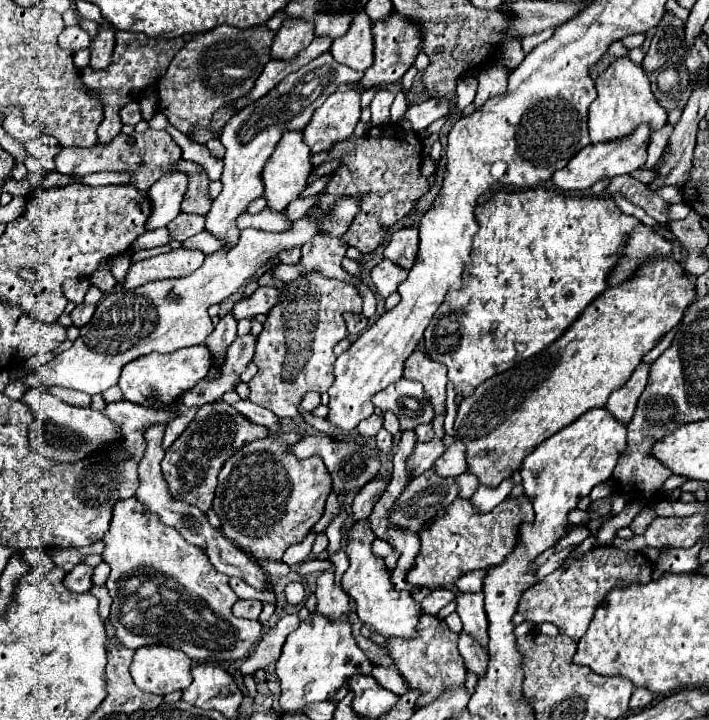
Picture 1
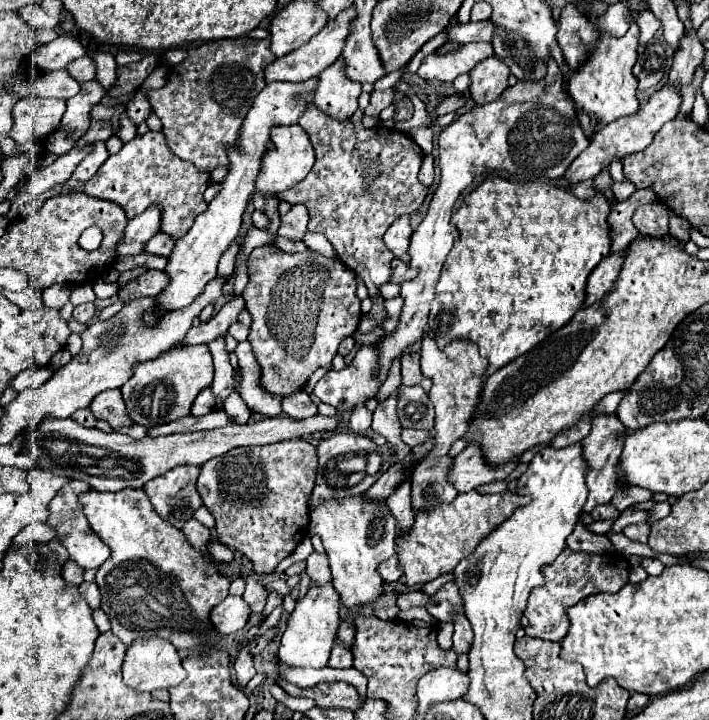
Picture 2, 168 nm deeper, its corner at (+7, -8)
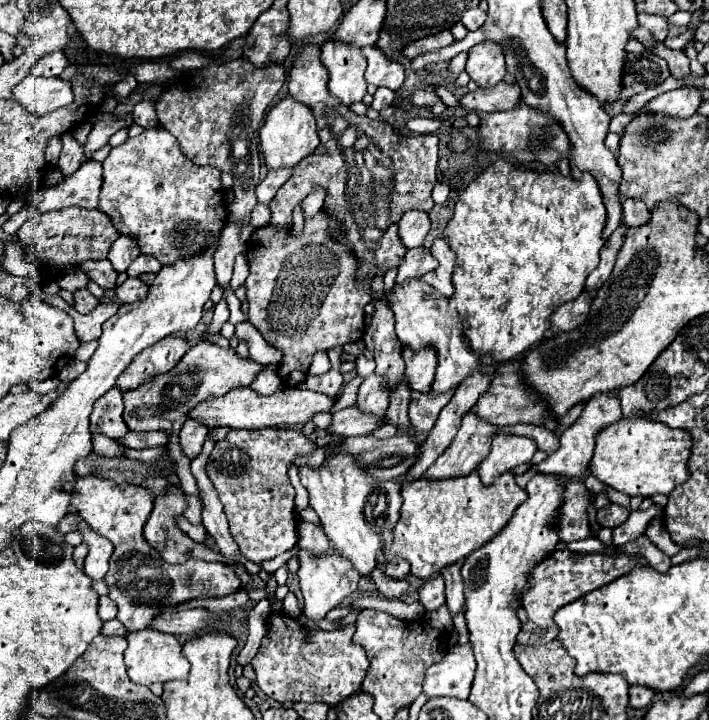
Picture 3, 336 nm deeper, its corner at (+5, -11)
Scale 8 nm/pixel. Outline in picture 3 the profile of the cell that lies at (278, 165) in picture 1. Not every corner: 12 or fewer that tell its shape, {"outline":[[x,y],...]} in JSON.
{"outline":[[292,98],[260,128],[266,170],[294,168],[318,148],[316,120]]}

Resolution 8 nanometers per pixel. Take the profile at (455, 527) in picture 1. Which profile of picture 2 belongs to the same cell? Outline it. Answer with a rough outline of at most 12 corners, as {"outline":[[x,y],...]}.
{"outline":[[458,493],[396,537],[402,583],[452,573],[530,497]]}

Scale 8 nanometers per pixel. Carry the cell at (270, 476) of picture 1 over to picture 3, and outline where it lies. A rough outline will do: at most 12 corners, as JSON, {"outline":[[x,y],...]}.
{"outline":[[290,428],[232,430],[208,460],[250,562],[298,544]]}

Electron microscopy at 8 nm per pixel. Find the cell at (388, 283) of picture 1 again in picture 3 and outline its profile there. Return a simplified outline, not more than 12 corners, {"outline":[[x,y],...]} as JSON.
{"outline":[[412,248],[398,264],[396,284],[418,280],[436,260],[428,248]]}

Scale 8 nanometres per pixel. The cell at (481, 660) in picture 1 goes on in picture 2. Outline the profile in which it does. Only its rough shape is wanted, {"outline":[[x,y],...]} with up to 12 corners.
{"outline":[[454,615],[454,651],[468,653],[472,629],[466,615]]}

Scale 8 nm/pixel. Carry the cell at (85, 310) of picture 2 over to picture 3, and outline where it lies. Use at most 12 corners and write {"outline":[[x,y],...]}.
{"outline":[[88,290],[74,292],[74,308],[88,314],[98,306],[98,300]]}

